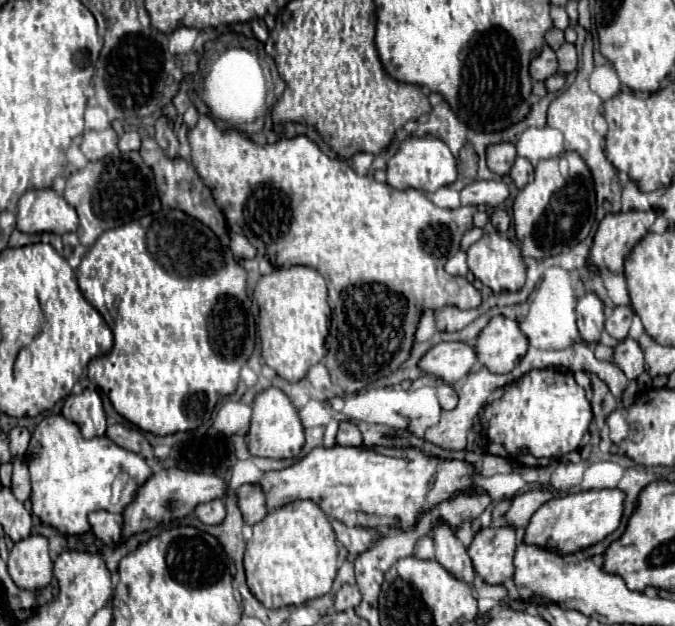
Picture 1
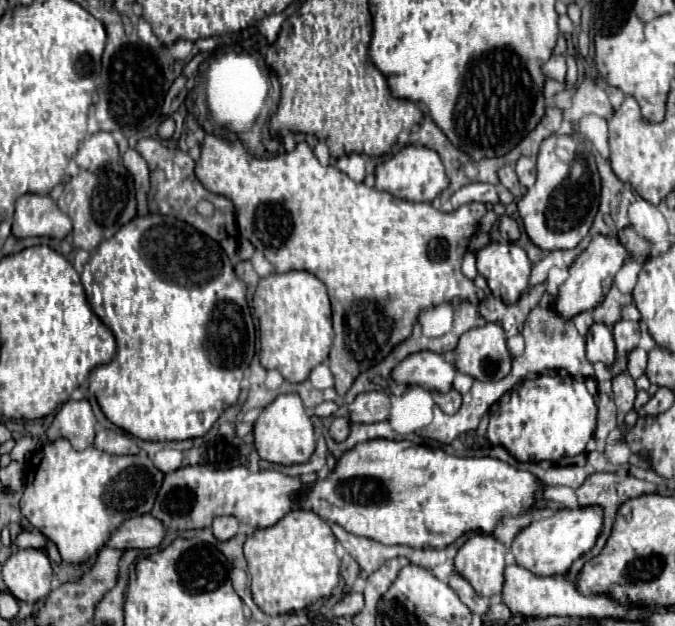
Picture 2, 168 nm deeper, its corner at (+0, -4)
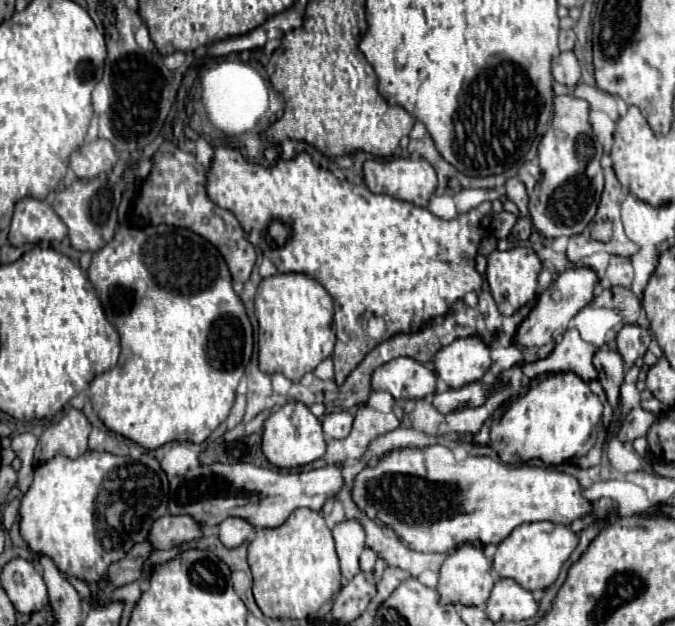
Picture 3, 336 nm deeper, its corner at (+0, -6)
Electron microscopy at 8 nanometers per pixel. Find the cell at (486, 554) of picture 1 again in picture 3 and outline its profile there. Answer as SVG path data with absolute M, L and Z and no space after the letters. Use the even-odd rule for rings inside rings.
M464 544L456 548L442 564L440 568L440 578L438 578L438 594L440 594L440 604L468 604L468 606L484 606L490 590L494 586L494 574L492 574L492 564L484 556L482 548Z

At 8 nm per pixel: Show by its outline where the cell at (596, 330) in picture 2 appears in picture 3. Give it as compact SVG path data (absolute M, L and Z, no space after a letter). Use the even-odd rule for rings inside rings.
M598 350L594 356L594 366L598 370L598 380L606 392L612 410L618 406L620 386L624 382L624 362L616 350Z

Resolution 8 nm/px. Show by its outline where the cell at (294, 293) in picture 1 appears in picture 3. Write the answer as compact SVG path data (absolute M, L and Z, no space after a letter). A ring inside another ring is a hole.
M274 274L260 282L254 306L260 324L258 364L262 372L280 372L292 382L298 382L332 354L336 344L336 334L332 330L334 300L320 282L304 274Z

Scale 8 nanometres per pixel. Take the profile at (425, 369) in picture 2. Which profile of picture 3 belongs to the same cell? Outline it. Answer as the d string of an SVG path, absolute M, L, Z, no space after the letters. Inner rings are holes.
M412 358L390 360L388 364L382 364L380 368L376 368L376 372L372 374L372 390L390 392L394 396L394 400L426 398L426 396L434 394L434 386L436 386L436 374Z

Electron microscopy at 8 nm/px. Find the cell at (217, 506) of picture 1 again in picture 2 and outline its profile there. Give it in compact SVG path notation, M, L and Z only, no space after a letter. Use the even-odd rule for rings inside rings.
M232 516L214 518L212 530L214 530L214 536L216 536L218 540L228 540L228 538L232 538L232 536L238 532L238 520L232 518Z

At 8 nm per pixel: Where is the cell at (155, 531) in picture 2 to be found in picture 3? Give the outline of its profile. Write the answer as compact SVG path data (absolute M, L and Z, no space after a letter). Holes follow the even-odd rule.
M162 516L154 522L150 532L150 542L158 550L170 550L174 546L180 546L184 542L202 538L204 530L192 516Z

